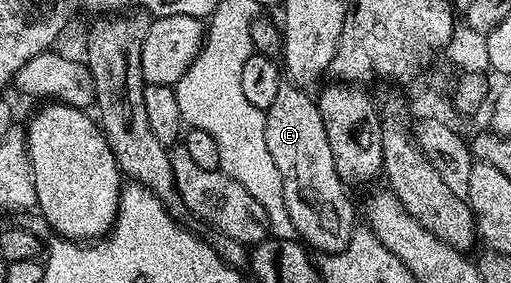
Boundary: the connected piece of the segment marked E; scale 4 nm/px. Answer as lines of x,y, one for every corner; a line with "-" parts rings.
290,82
278,88
273,105
264,113
265,142
281,174
282,197
298,237
314,251
331,255
347,248
354,236
355,212
345,182
337,174
318,103
304,92

